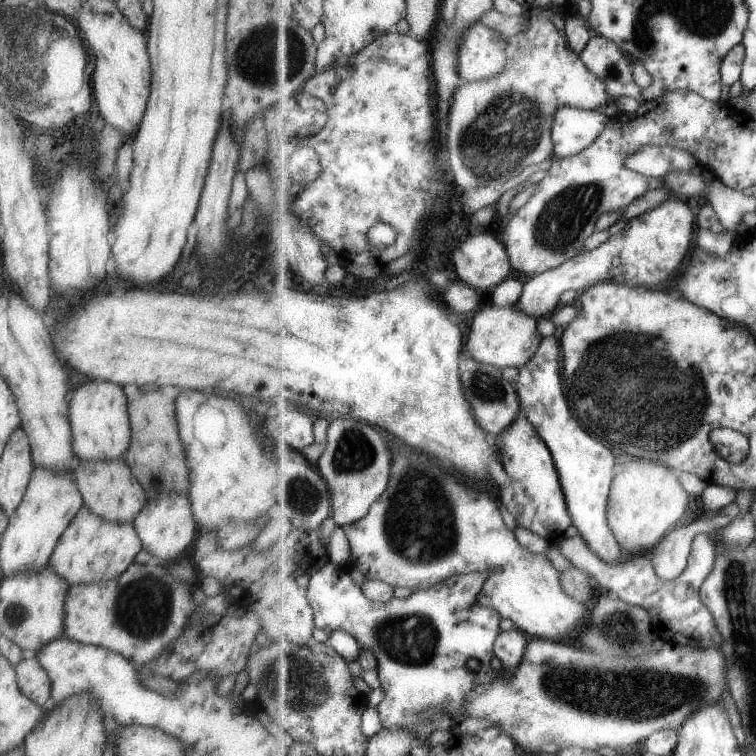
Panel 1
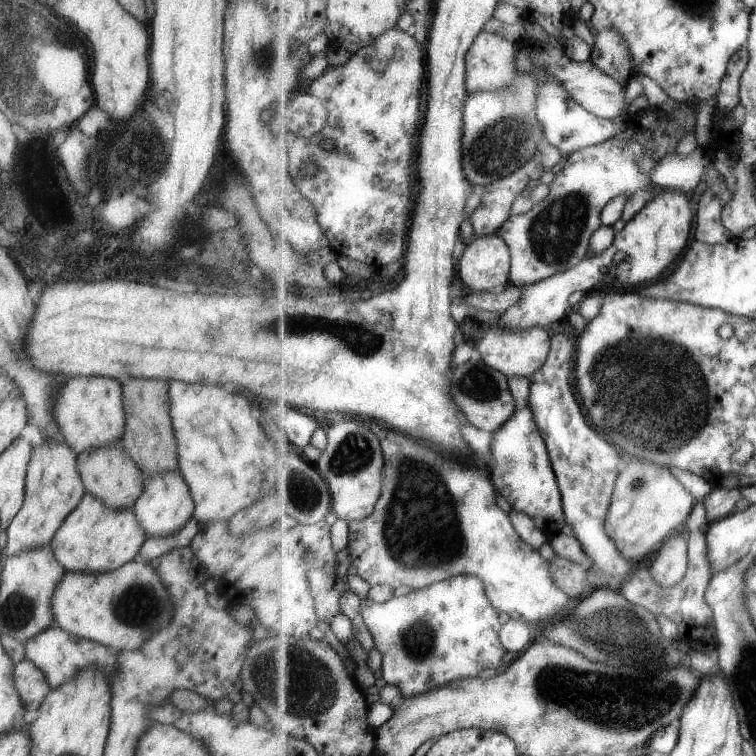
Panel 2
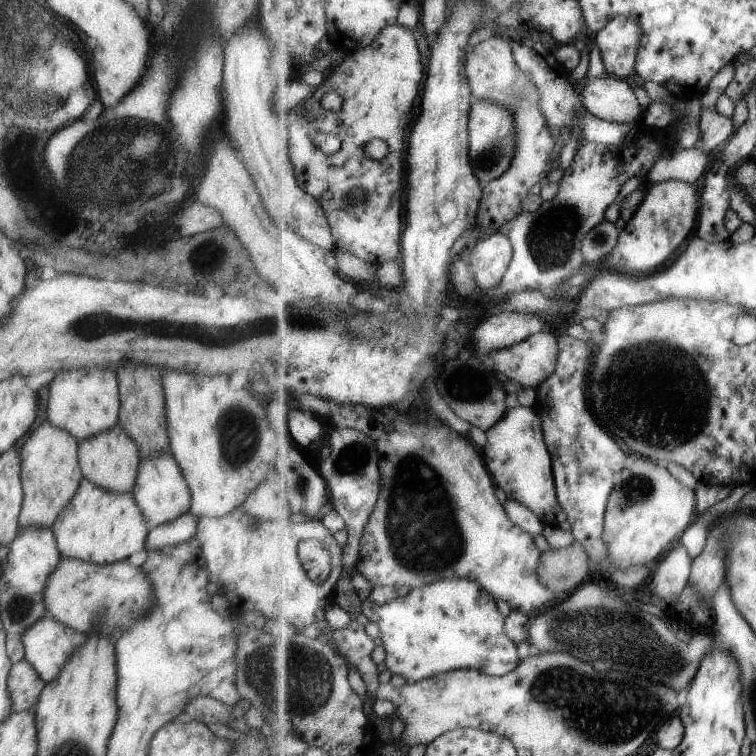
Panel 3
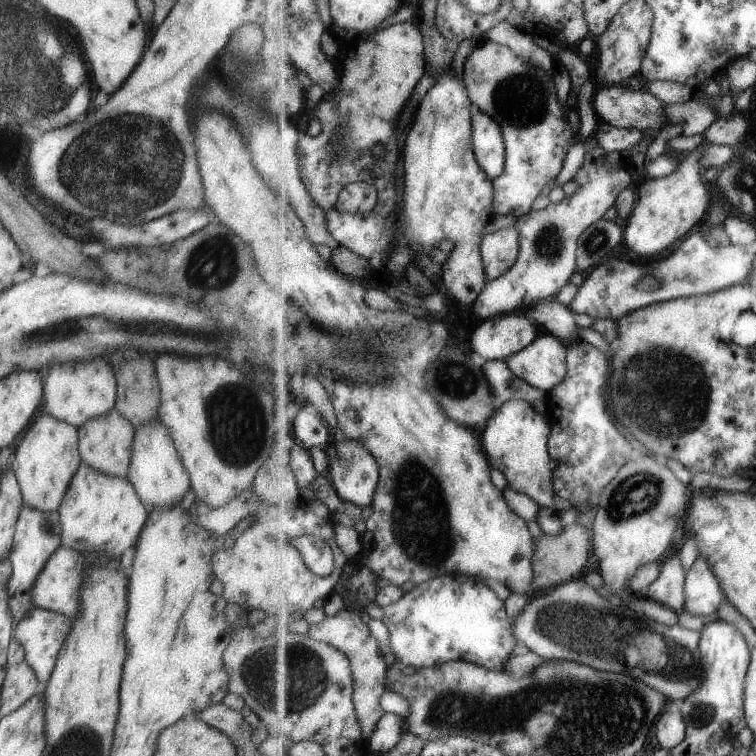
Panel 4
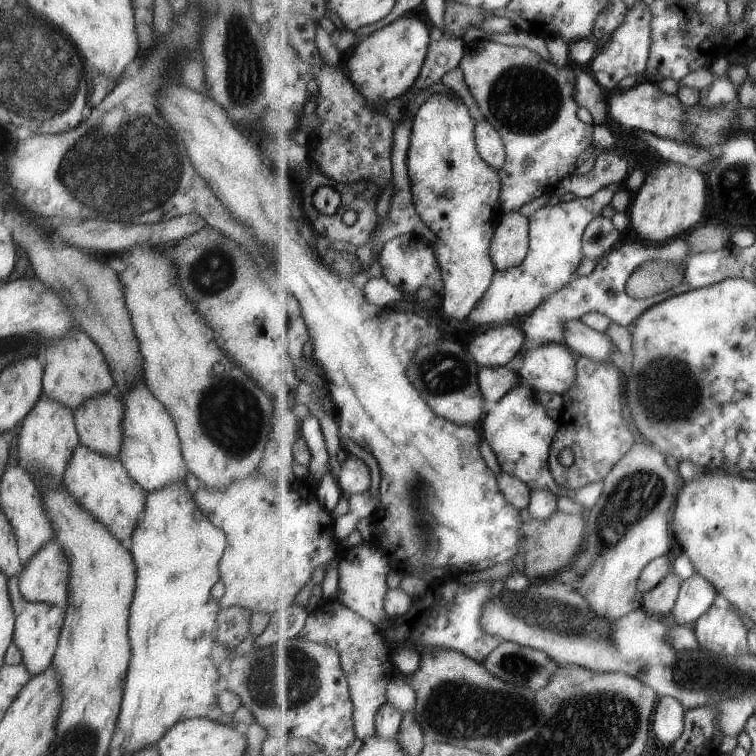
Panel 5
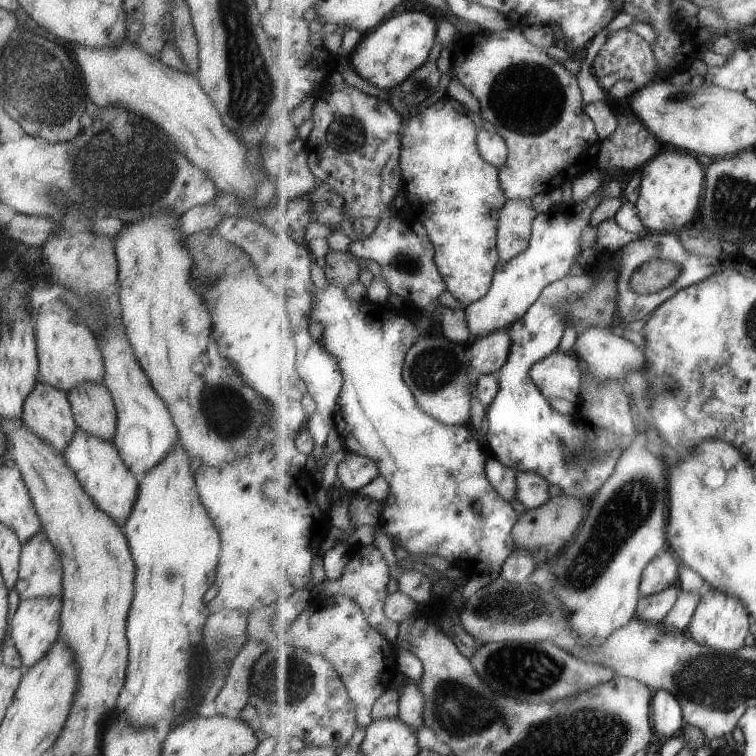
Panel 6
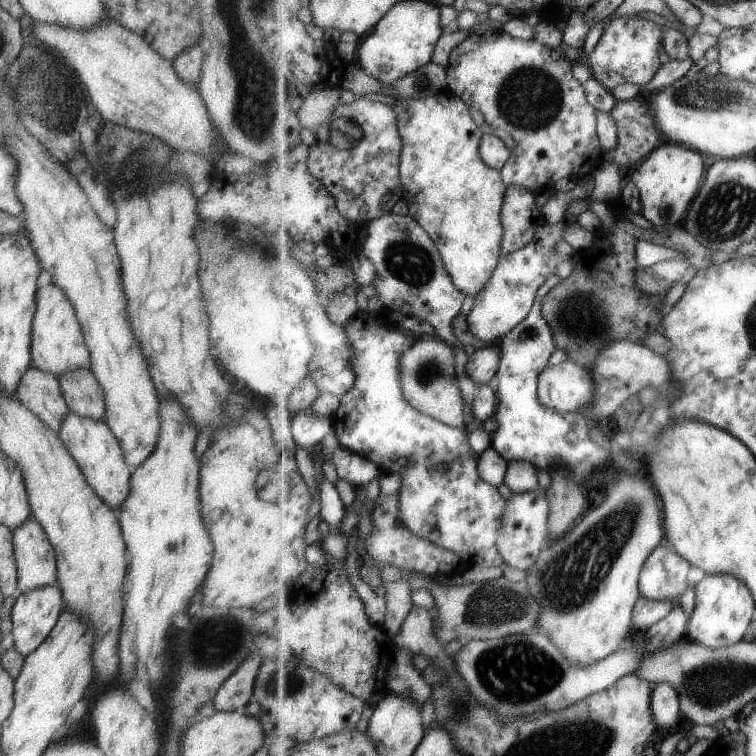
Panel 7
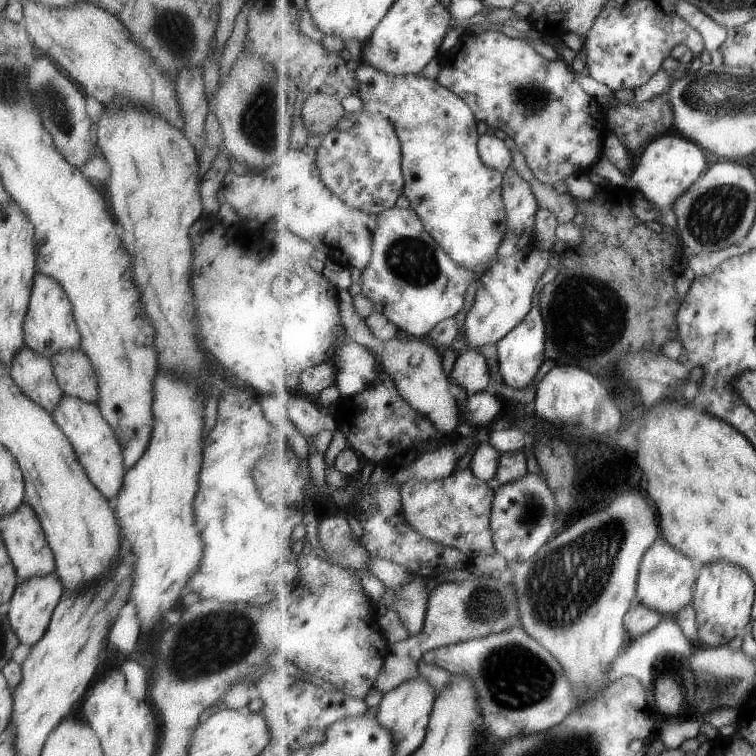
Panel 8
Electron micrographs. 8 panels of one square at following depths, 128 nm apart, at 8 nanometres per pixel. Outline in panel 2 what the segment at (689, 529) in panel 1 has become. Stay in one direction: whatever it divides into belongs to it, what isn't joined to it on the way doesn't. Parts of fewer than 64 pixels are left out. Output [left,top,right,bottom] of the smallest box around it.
[650,533,690,588]

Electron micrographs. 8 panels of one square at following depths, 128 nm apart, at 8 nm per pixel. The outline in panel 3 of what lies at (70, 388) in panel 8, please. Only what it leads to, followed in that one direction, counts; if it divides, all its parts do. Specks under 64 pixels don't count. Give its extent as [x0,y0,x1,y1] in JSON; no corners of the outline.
[76,424,140,492]

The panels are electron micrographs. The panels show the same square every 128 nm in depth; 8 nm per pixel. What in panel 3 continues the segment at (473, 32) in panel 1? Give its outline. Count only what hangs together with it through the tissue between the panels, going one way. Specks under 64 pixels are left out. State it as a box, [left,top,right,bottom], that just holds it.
[466,35,557,224]

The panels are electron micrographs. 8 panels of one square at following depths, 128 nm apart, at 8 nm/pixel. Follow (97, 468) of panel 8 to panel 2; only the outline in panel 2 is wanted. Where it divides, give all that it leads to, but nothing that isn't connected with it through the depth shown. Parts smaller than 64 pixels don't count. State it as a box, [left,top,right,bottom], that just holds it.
[49,492,146,573]

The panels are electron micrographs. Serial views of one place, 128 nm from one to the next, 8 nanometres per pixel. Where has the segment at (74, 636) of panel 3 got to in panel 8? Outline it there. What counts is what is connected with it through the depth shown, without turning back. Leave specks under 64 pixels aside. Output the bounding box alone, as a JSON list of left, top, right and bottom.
[5,572,63,647]

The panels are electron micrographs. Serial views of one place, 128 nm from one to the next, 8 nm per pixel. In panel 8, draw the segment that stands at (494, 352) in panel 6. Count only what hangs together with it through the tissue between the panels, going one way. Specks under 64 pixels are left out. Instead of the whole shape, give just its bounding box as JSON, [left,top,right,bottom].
[449,350,492,395]

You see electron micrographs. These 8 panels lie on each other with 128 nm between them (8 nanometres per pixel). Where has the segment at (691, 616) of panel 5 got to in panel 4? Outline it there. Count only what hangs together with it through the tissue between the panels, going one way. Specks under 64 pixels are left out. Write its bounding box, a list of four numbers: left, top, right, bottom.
[684,556,725,616]

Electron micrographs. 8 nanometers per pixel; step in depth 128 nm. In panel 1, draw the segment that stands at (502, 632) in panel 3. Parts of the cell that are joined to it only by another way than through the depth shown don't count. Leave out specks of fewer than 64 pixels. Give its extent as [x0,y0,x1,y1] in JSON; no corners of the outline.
[308,561,502,742]

